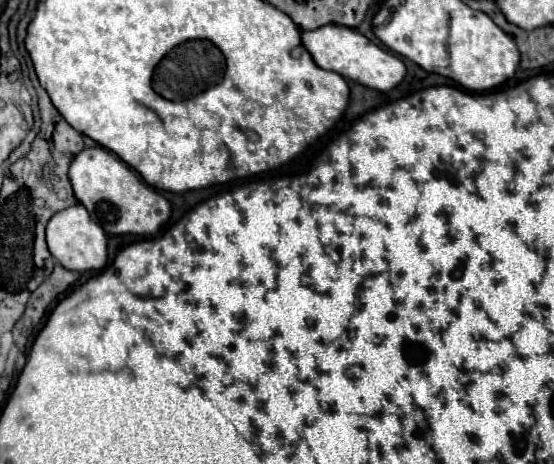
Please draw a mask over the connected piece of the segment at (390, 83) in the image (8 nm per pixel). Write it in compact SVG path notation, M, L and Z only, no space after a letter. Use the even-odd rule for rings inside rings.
M329 24L329 26L321 26L317 30L303 32L301 40L303 40L303 48L311 52L313 60L321 68L333 70L357 84L367 86L367 88L387 92L387 90L395 88L405 78L405 64L395 54L379 48L377 44L373 44L371 40L367 40L361 32L357 32L353 28Z

